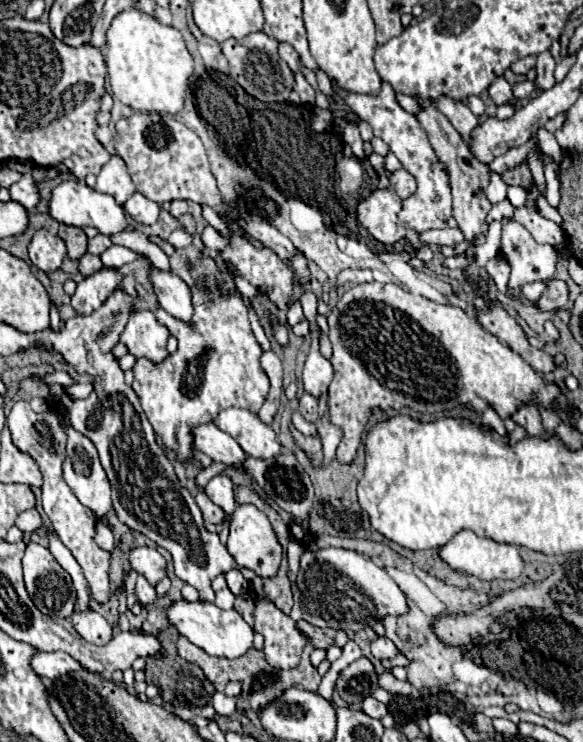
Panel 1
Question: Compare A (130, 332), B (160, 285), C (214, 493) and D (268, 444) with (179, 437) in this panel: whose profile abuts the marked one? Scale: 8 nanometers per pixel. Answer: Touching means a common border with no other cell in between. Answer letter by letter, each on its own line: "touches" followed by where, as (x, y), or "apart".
A: touches (161, 322)
B: touches (179, 319)
C: apart
D: touches (235, 407)

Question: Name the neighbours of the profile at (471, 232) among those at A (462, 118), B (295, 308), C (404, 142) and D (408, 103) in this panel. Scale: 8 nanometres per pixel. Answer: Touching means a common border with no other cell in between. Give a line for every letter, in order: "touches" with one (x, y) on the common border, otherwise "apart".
A: touches (450, 122)
B: apart
C: touches (440, 160)
D: touches (421, 105)

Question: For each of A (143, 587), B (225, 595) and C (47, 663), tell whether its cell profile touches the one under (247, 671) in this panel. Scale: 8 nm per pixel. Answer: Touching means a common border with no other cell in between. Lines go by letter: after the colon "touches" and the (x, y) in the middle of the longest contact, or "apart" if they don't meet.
A: apart
B: apart
C: apart

